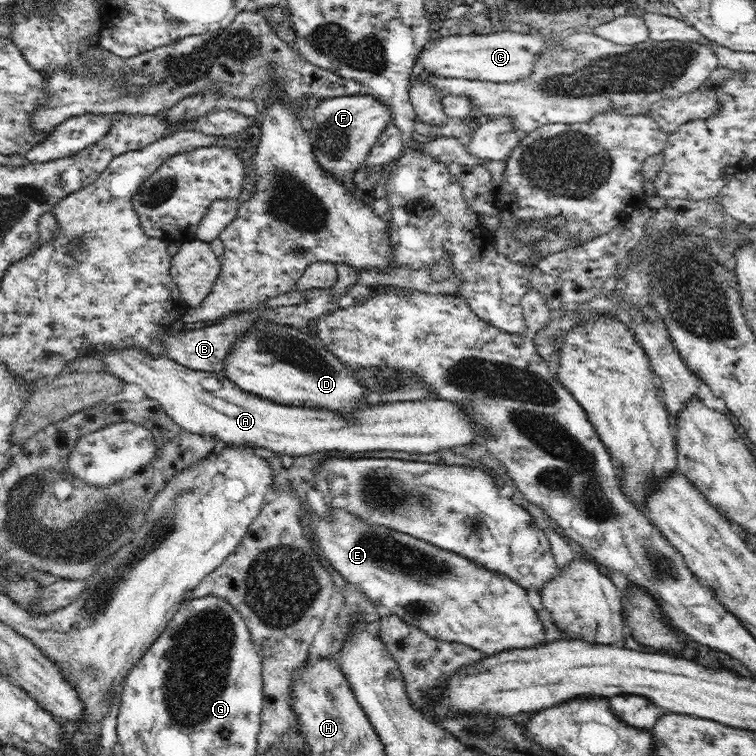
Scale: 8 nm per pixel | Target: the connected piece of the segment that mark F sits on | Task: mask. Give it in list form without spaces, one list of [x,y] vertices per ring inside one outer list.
[[[364,92],[322,99],[313,110],[314,126],[307,130],[307,135],[312,141],[315,157],[326,172],[340,181],[350,178],[358,171],[382,131],[392,124],[390,107]]]

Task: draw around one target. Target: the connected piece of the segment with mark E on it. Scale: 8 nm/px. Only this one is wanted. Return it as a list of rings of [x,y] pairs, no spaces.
[[[341,508],[330,509],[330,516],[321,519],[311,511],[312,529],[324,555],[347,582],[357,584],[373,604],[386,606],[410,626],[417,626],[442,642],[460,642],[481,651],[485,656],[512,648],[540,646],[546,640],[544,625],[536,610],[528,603],[527,590],[508,575],[488,571],[458,553],[440,548],[431,542],[402,534],[384,526],[368,525]]]

